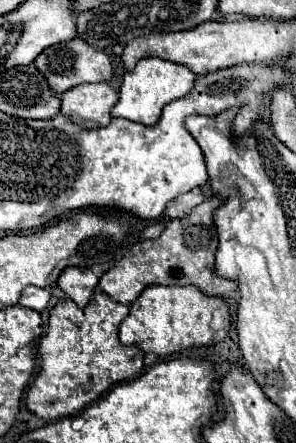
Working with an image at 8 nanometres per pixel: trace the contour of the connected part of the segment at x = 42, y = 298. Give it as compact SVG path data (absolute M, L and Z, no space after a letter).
M30 285L30 287L26 287L22 291L18 305L28 307L28 309L34 309L34 311L42 311L48 305L48 301L50 301L48 289L38 289L38 287Z

